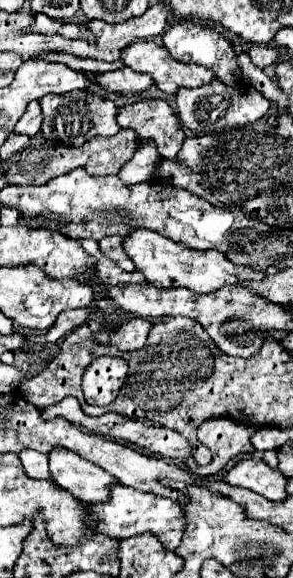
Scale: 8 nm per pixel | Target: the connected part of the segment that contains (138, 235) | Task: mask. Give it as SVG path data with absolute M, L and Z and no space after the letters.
M134 229L130 235L124 237L122 247L126 255L134 261L136 271L140 271L150 283L156 287L188 287L194 293L208 293L216 291L224 285L236 285L246 279L264 279L264 273L256 273L250 267L240 267L230 263L224 253L210 249L210 251L192 251L172 239L166 239L148 229Z

